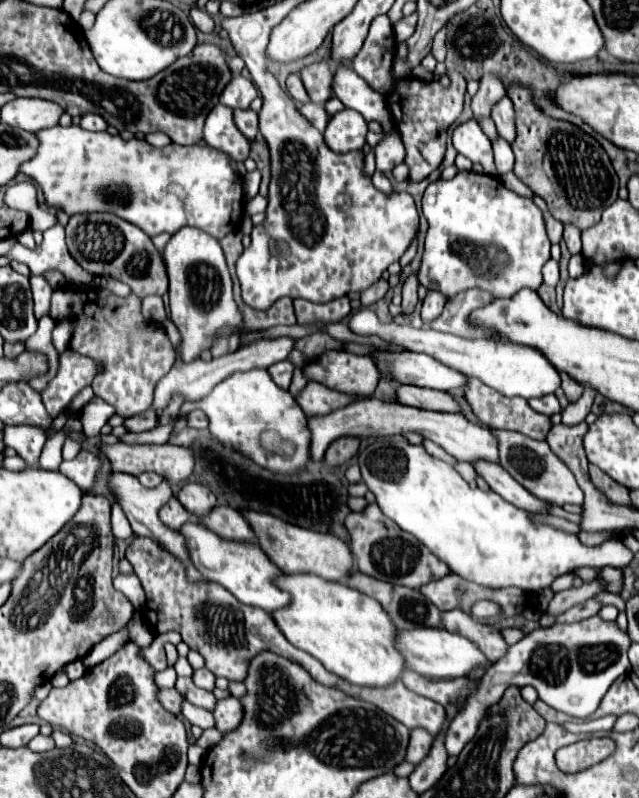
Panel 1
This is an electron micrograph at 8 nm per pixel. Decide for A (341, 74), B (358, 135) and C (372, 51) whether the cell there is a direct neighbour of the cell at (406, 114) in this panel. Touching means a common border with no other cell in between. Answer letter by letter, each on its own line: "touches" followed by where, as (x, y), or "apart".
A: touches (390, 112)
B: apart
C: touches (393, 88)

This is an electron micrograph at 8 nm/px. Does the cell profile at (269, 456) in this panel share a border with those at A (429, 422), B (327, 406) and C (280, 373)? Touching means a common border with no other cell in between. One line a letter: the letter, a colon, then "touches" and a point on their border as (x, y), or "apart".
A: touches (309, 440)
B: touches (301, 407)
C: touches (275, 382)

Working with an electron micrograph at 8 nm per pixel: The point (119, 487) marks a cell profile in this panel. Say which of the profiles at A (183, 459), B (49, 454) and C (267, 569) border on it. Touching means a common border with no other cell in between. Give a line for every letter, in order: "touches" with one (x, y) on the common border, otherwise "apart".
A: touches (126, 473)
B: apart
C: touches (190, 558)

